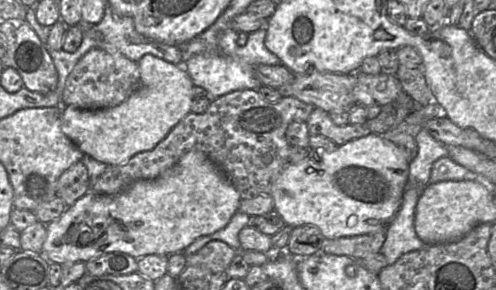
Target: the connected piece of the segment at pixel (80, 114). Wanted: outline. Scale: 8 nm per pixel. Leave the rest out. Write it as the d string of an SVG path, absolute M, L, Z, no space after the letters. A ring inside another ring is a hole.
M151 54L138 62L140 86L121 104L97 110L62 106L61 129L83 152L109 166L126 163L134 155L152 150L188 113L193 103L191 77L183 65L174 65Z

